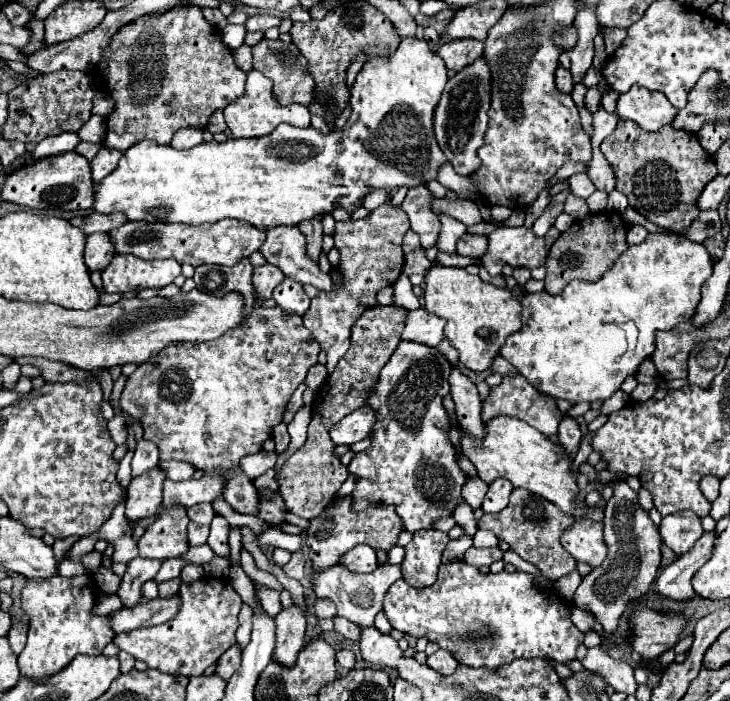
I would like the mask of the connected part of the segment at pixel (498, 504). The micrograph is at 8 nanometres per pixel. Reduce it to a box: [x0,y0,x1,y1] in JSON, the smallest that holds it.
[482,478,514,514]

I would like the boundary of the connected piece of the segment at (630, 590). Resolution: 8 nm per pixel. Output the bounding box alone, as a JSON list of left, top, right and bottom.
[572,482,660,634]

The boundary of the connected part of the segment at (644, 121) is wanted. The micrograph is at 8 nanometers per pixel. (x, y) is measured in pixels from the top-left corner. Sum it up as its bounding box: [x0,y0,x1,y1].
[618,86,678,132]

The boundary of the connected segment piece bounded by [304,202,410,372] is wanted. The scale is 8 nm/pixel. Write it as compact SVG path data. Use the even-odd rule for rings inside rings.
M390 202L382 204L364 220L336 222L334 246L340 252L338 272L344 278L344 286L334 286L334 292L320 292L318 298L312 300L308 312L304 314L304 326L312 332L314 340L326 352L326 368L332 372L338 360L346 354L350 346L350 328L358 320L358 316L366 310L360 302L374 304L376 292L384 286L392 286L402 272L404 252L402 252L402 236L410 230L408 216L402 208L392 208Z

